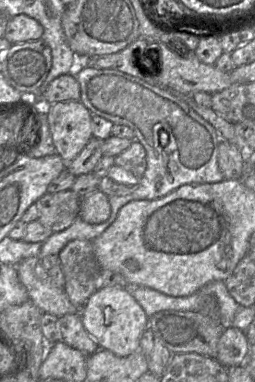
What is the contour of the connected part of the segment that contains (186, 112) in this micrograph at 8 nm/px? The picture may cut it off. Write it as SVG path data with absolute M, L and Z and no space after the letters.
M78 59L77 67L73 70L73 72L71 72L69 74L73 74L76 77L77 81L79 82L80 101L92 113L92 115L97 115L102 118L105 118L106 120L109 120L110 122L112 122L113 124L116 124L116 125L128 126L129 128L131 128L134 131L135 140L140 142L143 145L143 147L145 148L146 155L147 155L147 168L146 168L146 171L145 171L143 177L141 178L141 184L135 192L133 192L132 194L129 194L127 196L108 197L109 203L111 205L111 215L108 218L108 220L106 220L105 222L103 222L101 224L89 224L89 223L86 223L84 220L82 220L81 217L77 217L75 219L75 221L68 228L66 228L60 232L52 233L51 236L49 238L47 238L46 241L44 241L42 243L42 247L41 247L39 255L38 255L40 260L42 258L44 258L45 256L59 254L59 252L64 248L64 246L72 240L90 240L90 241L94 240L95 238L100 236L111 224L113 224L113 222L117 218L119 210L124 205L126 205L127 203L129 203L131 201L155 200L155 199L166 196L170 192L176 190L177 188L179 188L183 185L200 184L200 183L219 183L225 179L222 172L219 169L219 144L221 141L223 141L222 138L220 137L220 135L218 134L216 129L209 122L207 122L205 119L203 119L200 115L198 115L194 111L194 109L189 104L187 104L184 100L174 96L169 91L166 91L166 90L161 89L159 87L150 85L150 84L146 83L145 81L143 81L137 77L131 76L129 74L126 74L122 71L119 71L116 69L95 68L92 65L79 64L79 59Z

